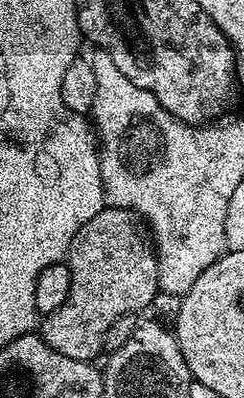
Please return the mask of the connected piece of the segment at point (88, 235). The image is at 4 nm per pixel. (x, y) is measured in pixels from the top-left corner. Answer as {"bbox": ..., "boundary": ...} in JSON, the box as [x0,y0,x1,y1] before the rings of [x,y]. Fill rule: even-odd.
{"bbox":[38,206,160,363],"boundary":[[[108,206],[94,220],[86,220],[82,228],[74,236],[74,240],[68,249],[67,263],[72,273],[70,284],[70,296],[62,308],[43,315],[38,326],[38,333],[54,352],[62,352],[62,356],[70,356],[70,360],[82,360],[95,363],[99,354],[105,353],[104,337],[110,332],[110,324],[118,320],[124,314],[136,314],[144,310],[160,290],[158,280],[158,264],[156,263],[156,251],[140,235],[136,227],[137,219],[130,210],[119,210],[116,206]]]}

